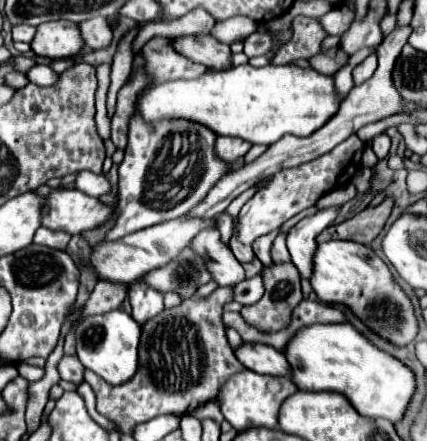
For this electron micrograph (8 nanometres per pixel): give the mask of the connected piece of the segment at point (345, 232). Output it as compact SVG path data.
M386 197L382 205L378 205L378 207L366 207L364 211L360 211L352 219L324 229L316 237L316 241L324 243L324 241L330 241L330 239L346 239L346 241L370 245L372 239L382 231L384 223L386 223L386 219L390 215L392 203L394 201L390 197Z

